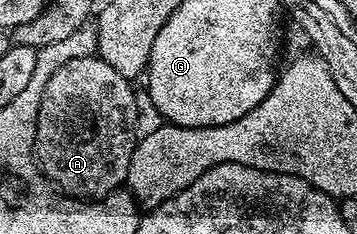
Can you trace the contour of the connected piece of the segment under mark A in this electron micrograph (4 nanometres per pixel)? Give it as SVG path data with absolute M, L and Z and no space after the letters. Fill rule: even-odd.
M97 55L84 59L72 59L72 63L64 63L64 67L60 67L60 71L56 71L56 75L52 75L52 79L48 79L48 87L44 87L44 95L41 96L40 111L37 115L37 130L34 133L35 160L42 170L43 176L67 196L83 200L101 200L110 193L117 192L125 184L132 151L138 142L135 131L136 115L138 114L135 99L136 89L135 86L130 85L133 85L131 78L120 75L120 71L116 71L116 67L108 67L108 63L104 63L104 59Z

